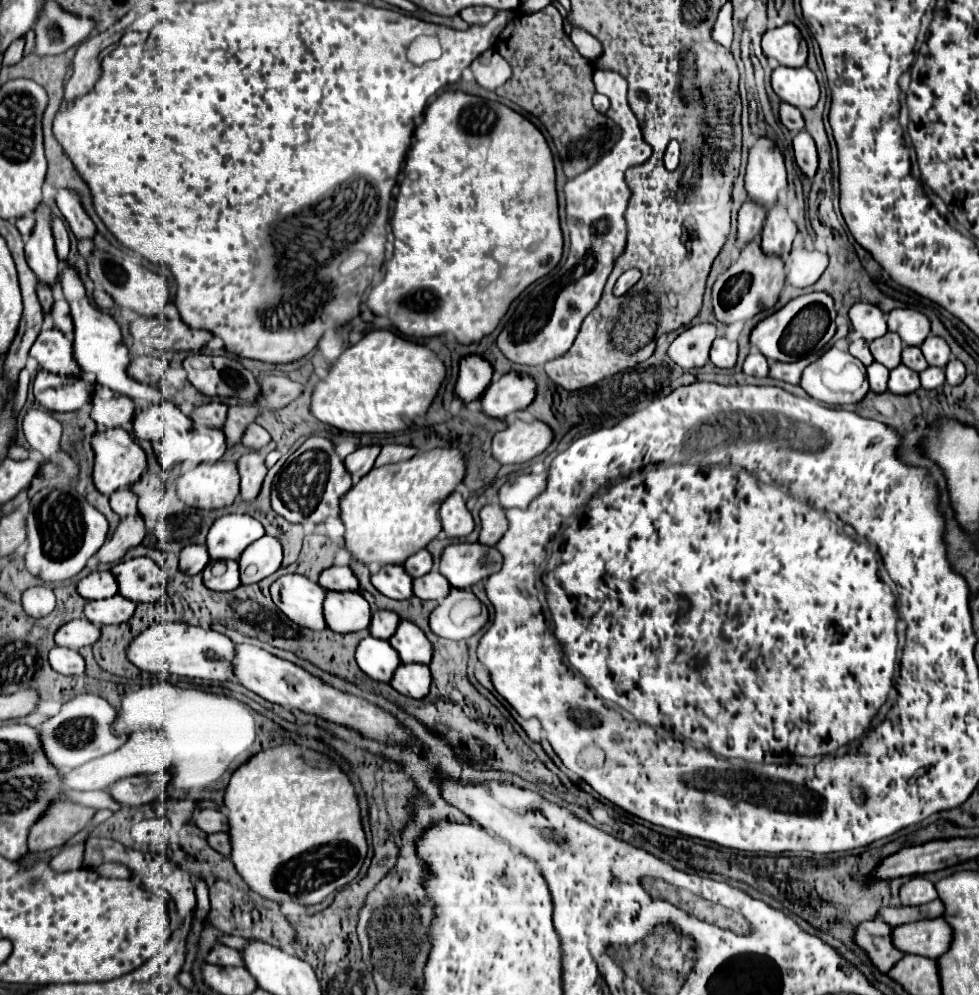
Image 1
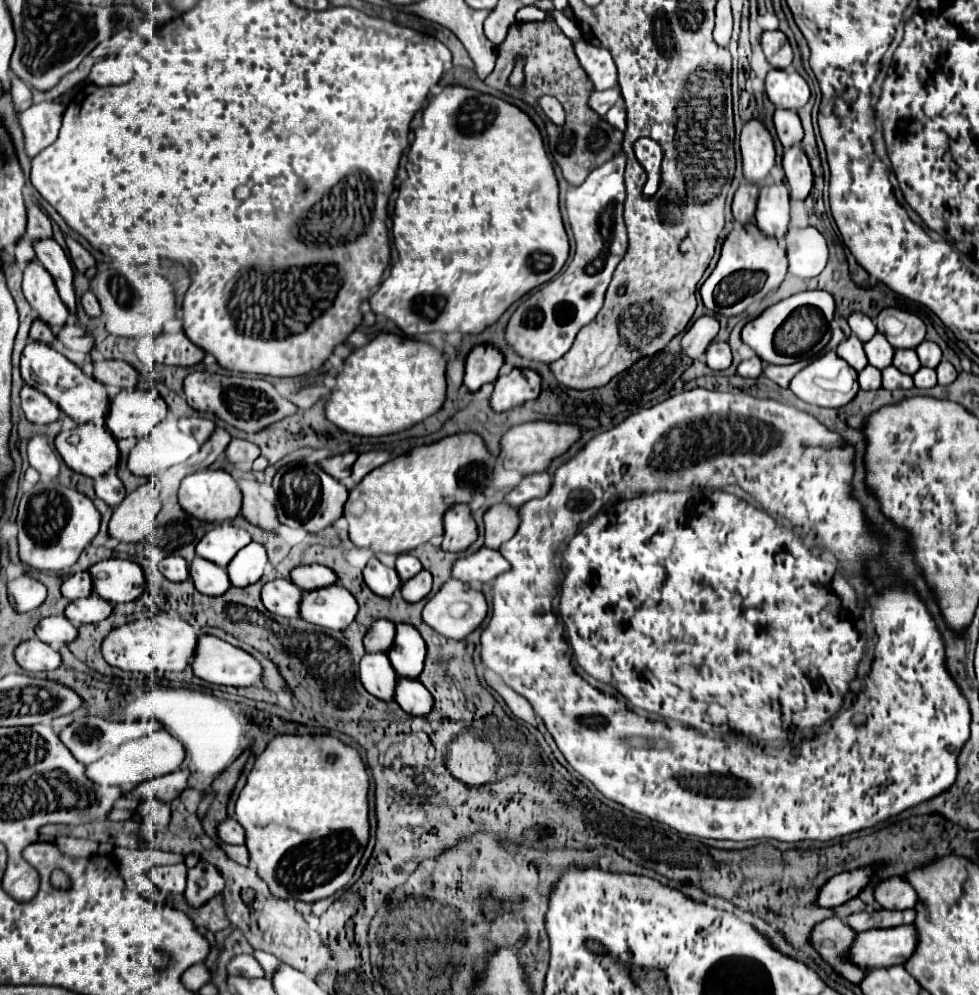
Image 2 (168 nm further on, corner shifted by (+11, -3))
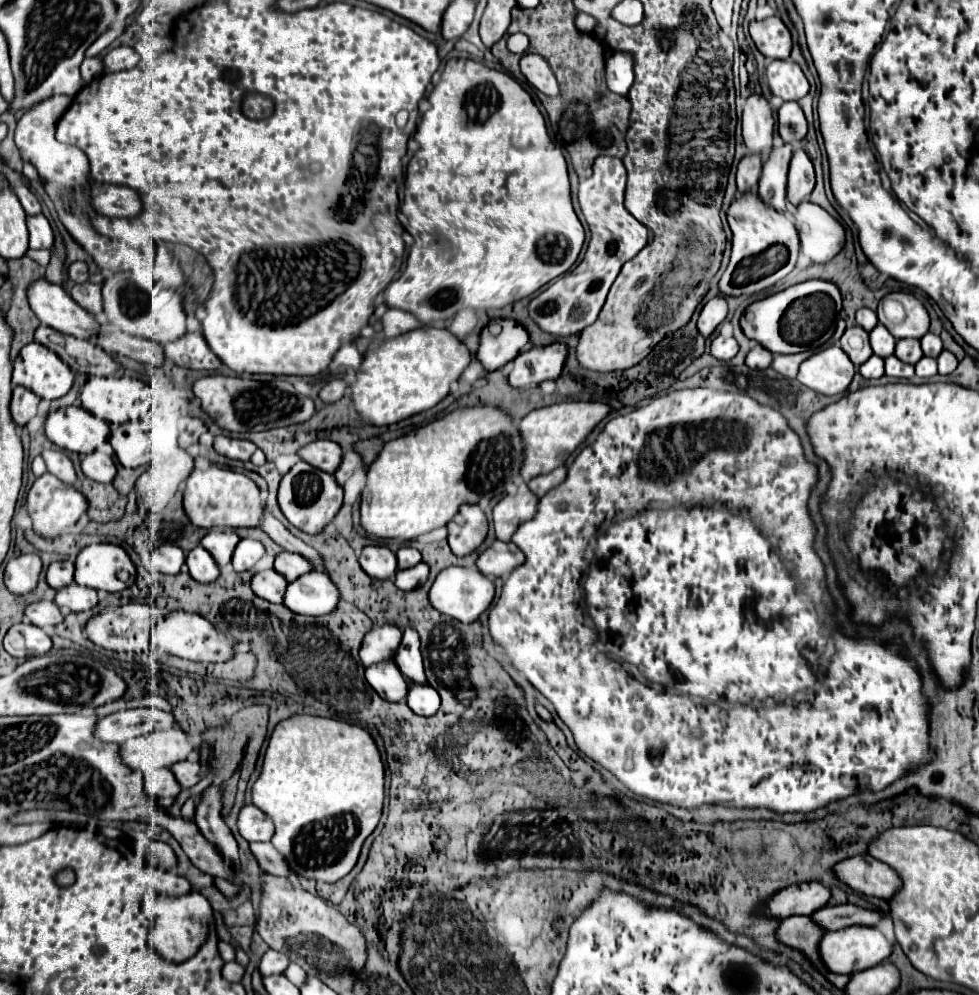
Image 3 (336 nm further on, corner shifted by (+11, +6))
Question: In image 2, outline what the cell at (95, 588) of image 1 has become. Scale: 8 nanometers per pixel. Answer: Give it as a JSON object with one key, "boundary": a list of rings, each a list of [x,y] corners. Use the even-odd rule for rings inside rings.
{"boundary":[[[83,571],[83,573],[75,573],[75,575],[67,577],[63,581],[63,585],[61,585],[61,593],[69,601],[91,597],[93,595],[93,579],[91,579],[91,573],[89,571]]]}

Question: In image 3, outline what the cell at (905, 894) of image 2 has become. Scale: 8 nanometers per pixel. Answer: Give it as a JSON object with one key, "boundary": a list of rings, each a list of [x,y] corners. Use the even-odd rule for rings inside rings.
{"boundary":[[[857,854],[845,862],[837,862],[833,872],[843,884],[865,896],[889,900],[901,888],[897,872],[893,872],[887,864],[871,858],[869,854]]]}

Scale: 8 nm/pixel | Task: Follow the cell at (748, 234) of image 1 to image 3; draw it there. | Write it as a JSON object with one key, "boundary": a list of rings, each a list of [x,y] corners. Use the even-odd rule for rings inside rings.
{"boundary":[[[747,154],[741,158],[737,166],[737,188],[741,192],[745,190],[757,190],[757,182],[761,176],[761,154]]]}

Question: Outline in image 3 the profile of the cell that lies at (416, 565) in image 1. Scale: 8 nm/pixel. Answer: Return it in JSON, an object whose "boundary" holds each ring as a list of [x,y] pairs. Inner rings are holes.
{"boundary":[[[401,546],[397,550],[397,562],[399,562],[401,570],[411,568],[411,566],[421,562],[421,552],[417,548],[413,548],[413,546]]]}

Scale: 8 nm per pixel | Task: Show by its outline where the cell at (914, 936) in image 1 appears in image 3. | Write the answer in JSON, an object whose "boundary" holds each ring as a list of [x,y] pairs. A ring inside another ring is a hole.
{"boundary":[[[849,926],[845,930],[837,932],[825,932],[819,942],[819,954],[825,962],[827,970],[833,974],[855,974],[861,970],[867,970],[871,966],[877,966],[879,962],[887,960],[891,954],[891,942],[877,930],[867,926]]]}

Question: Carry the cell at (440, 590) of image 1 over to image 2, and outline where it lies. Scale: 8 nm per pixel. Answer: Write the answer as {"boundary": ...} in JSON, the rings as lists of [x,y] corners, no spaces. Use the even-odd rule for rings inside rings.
{"boundary":[[[425,569],[421,573],[417,573],[413,579],[405,581],[401,587],[401,595],[409,603],[421,601],[423,597],[427,597],[429,591],[431,591],[431,573]]]}

